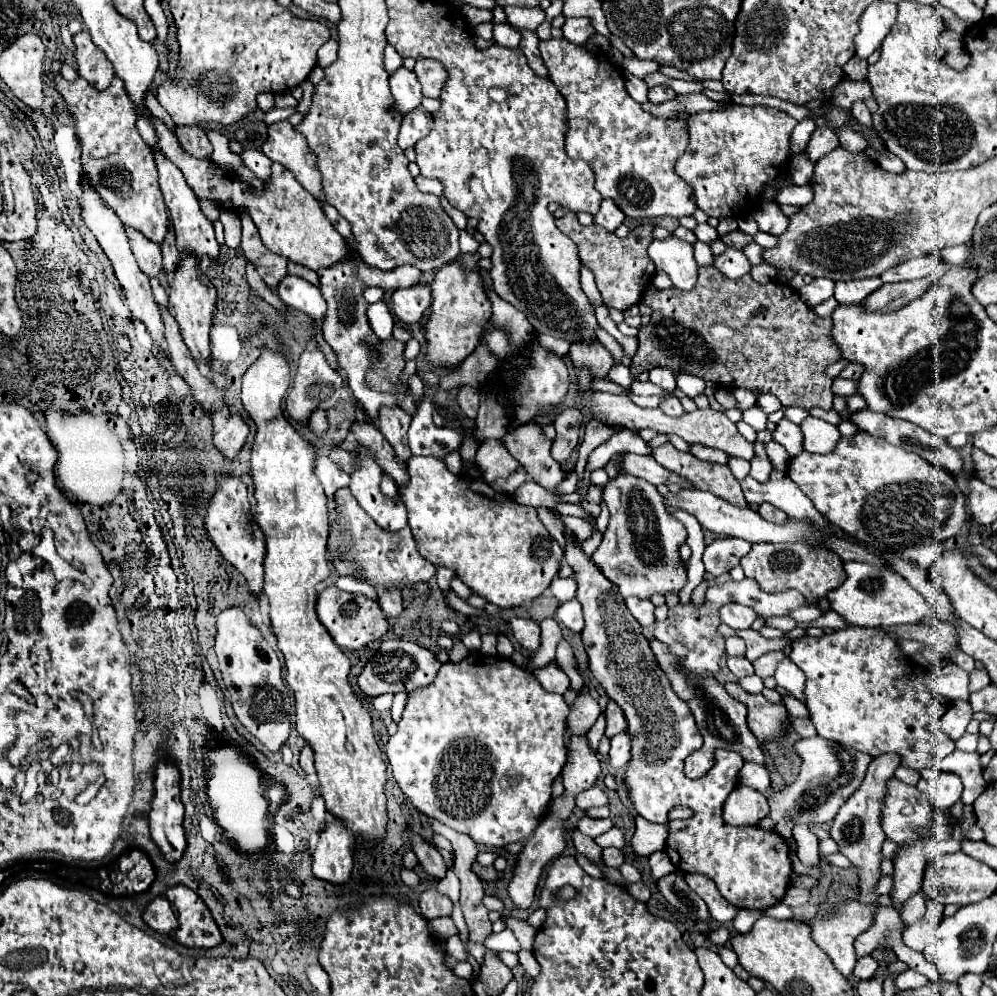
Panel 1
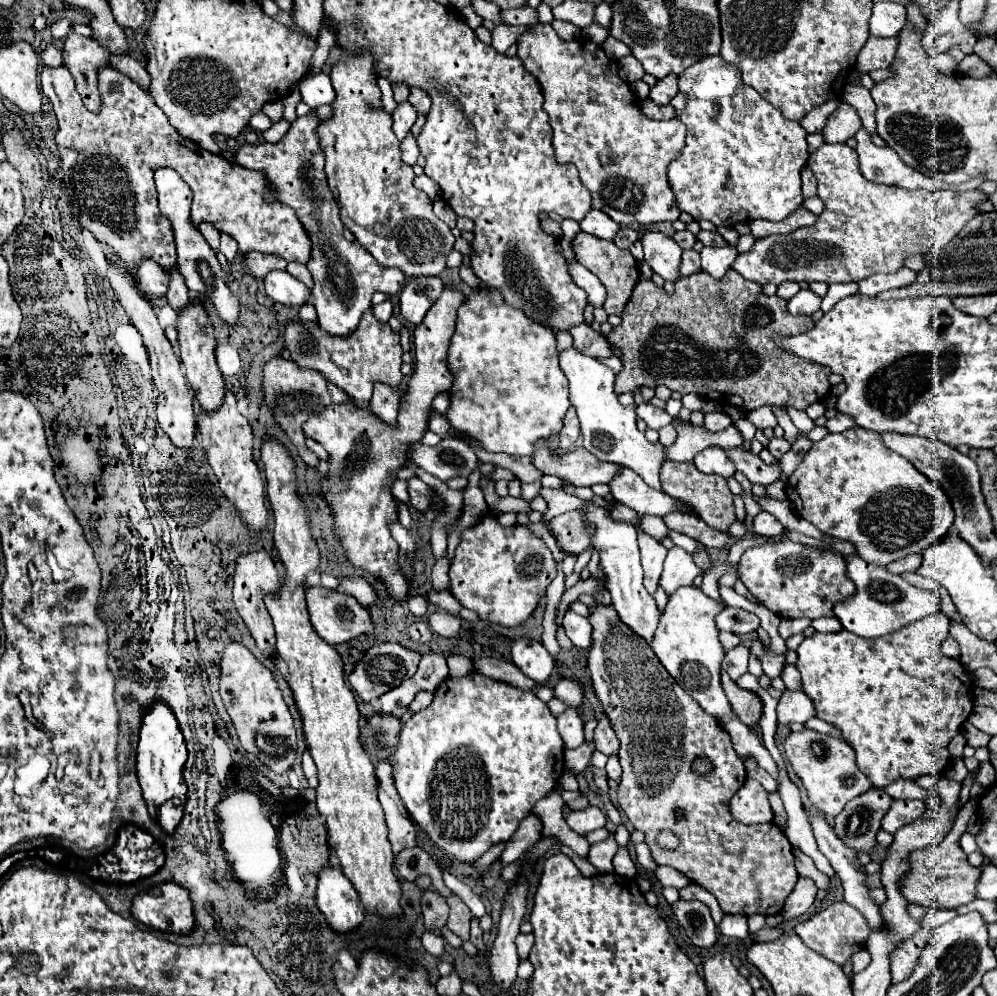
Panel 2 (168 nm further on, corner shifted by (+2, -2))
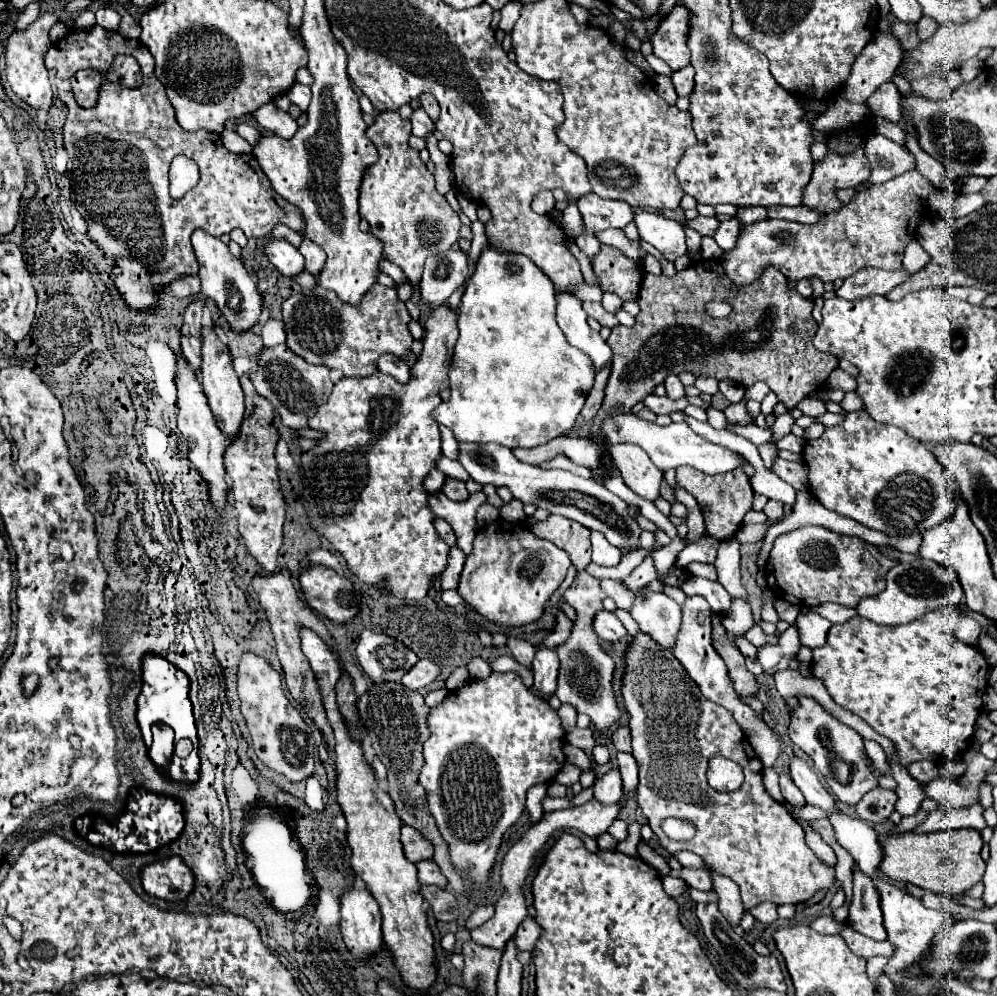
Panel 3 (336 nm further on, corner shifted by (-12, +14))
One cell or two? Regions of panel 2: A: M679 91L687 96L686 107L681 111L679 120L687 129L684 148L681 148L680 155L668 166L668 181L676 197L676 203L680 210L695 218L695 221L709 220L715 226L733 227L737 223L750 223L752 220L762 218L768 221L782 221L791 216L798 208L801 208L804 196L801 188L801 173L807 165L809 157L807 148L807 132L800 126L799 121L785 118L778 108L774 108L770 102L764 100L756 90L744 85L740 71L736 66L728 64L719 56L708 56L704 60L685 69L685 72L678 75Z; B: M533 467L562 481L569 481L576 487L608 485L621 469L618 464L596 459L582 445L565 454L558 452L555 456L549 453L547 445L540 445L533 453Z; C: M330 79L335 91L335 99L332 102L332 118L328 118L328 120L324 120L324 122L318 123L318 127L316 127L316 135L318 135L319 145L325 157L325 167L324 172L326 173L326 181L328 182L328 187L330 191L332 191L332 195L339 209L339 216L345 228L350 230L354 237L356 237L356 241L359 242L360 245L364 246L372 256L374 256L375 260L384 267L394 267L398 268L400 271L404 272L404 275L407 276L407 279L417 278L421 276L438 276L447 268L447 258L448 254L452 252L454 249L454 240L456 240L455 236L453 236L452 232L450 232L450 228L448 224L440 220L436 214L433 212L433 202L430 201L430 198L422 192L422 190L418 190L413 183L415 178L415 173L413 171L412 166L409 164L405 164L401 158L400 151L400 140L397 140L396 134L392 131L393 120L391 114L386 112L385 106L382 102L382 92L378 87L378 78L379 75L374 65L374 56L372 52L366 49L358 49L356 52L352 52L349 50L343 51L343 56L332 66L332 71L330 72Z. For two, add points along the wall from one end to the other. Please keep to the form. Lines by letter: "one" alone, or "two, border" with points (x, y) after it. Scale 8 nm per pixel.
A: one
B: one
C: one

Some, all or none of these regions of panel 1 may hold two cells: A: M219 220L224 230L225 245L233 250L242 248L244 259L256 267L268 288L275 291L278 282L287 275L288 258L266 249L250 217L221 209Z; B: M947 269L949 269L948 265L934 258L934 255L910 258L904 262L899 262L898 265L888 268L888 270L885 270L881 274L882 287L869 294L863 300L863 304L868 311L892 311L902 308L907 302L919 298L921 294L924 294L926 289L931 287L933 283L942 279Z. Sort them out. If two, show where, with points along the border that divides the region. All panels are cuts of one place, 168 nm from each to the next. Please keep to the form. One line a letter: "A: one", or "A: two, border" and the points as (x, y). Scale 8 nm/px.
A: two, border (240, 215), (240, 231), (240, 246)
B: two, border (933, 282), (928, 278), (917, 278), (883, 283)

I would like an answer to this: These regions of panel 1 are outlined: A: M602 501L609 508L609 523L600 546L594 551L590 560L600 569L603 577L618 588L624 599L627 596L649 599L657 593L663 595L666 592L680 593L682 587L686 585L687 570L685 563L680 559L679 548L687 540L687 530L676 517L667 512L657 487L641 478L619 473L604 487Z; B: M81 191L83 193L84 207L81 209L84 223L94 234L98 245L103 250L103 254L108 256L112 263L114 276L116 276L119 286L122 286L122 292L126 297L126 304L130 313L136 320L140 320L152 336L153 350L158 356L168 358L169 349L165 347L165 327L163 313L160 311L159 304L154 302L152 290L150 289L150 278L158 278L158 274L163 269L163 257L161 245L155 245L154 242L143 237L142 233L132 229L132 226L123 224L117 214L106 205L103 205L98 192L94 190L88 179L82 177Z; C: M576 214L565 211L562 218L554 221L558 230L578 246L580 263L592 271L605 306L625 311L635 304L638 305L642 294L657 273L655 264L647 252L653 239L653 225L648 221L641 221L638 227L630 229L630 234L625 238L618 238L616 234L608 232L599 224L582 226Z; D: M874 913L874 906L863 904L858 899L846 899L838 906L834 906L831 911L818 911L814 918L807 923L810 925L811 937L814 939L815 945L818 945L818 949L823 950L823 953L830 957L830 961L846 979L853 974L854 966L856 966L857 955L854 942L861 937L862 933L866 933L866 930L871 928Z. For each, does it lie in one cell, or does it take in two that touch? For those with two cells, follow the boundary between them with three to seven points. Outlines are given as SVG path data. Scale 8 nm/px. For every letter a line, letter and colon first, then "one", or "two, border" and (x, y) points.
A: one
B: two, border (126, 225), (124, 231), (135, 262), (149, 278)
C: one
D: one

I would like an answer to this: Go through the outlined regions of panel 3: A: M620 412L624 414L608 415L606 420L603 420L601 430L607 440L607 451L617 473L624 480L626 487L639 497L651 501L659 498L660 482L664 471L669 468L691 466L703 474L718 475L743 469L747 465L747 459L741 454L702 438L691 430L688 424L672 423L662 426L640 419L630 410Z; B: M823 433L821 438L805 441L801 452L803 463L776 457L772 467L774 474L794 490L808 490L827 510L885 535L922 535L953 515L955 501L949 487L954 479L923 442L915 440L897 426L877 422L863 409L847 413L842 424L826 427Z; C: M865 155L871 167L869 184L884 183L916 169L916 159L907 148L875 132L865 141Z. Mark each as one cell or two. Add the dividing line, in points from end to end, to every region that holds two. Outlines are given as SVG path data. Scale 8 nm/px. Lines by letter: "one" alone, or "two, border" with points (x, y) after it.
A: two, border (608, 444), (616, 442), (635, 443), (662, 473)
B: two, border (804, 462), (808, 470), (808, 489)
C: one

